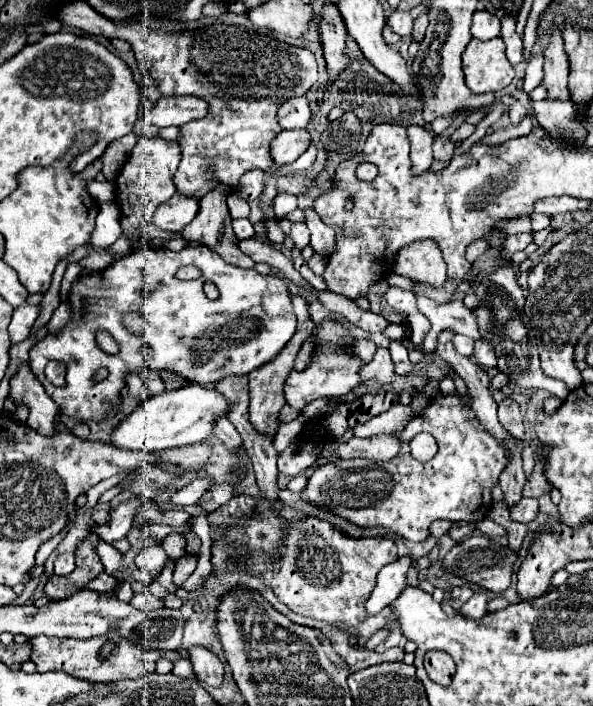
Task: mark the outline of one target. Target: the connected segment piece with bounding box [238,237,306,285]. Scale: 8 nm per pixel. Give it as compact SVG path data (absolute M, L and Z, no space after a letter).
M256 237L250 239L238 239L238 247L240 251L244 251L246 255L250 255L254 261L264 261L270 267L282 271L290 281L298 283L298 285L306 285L306 281L300 277L300 273L294 269L292 261L288 257L284 257L278 249L274 249L270 243L264 243Z

